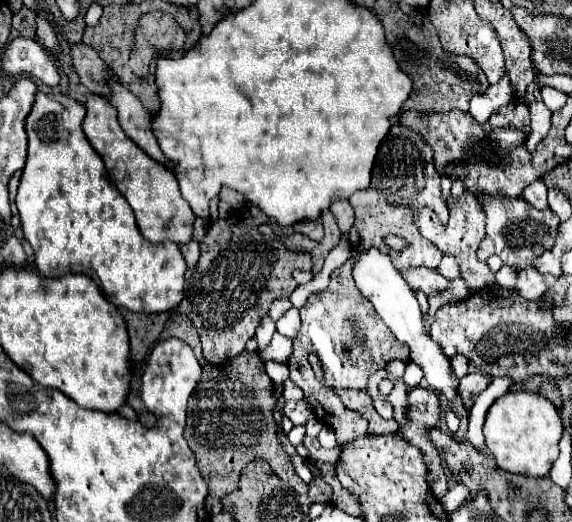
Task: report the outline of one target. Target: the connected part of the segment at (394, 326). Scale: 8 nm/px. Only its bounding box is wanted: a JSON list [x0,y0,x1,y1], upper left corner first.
[352,248,460,402]

